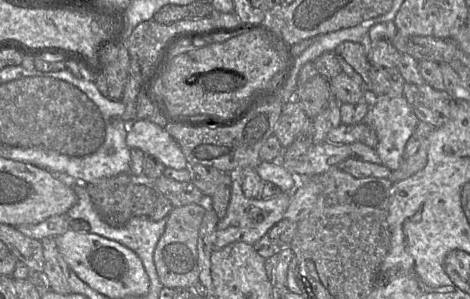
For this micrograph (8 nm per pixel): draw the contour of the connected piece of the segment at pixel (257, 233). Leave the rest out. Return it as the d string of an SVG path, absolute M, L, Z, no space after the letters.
M230 172L232 175L231 199L226 215L219 220L214 233L214 250L219 250L234 242L245 242L254 245L279 221L290 203L290 193L281 193L276 198L248 198L244 195L240 185L237 172Z

